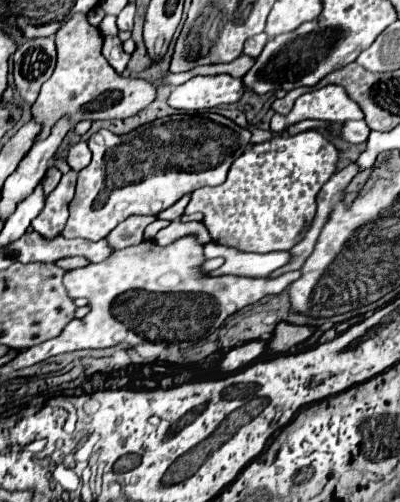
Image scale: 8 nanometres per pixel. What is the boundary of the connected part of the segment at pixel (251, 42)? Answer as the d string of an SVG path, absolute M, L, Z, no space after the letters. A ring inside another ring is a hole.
M259 33L259 35L255 35L255 37L251 37L251 39L245 41L245 49L243 49L243 53L249 55L249 57L253 57L253 59L257 59L259 53L263 51L265 43L267 43L267 35L265 35L265 33Z

